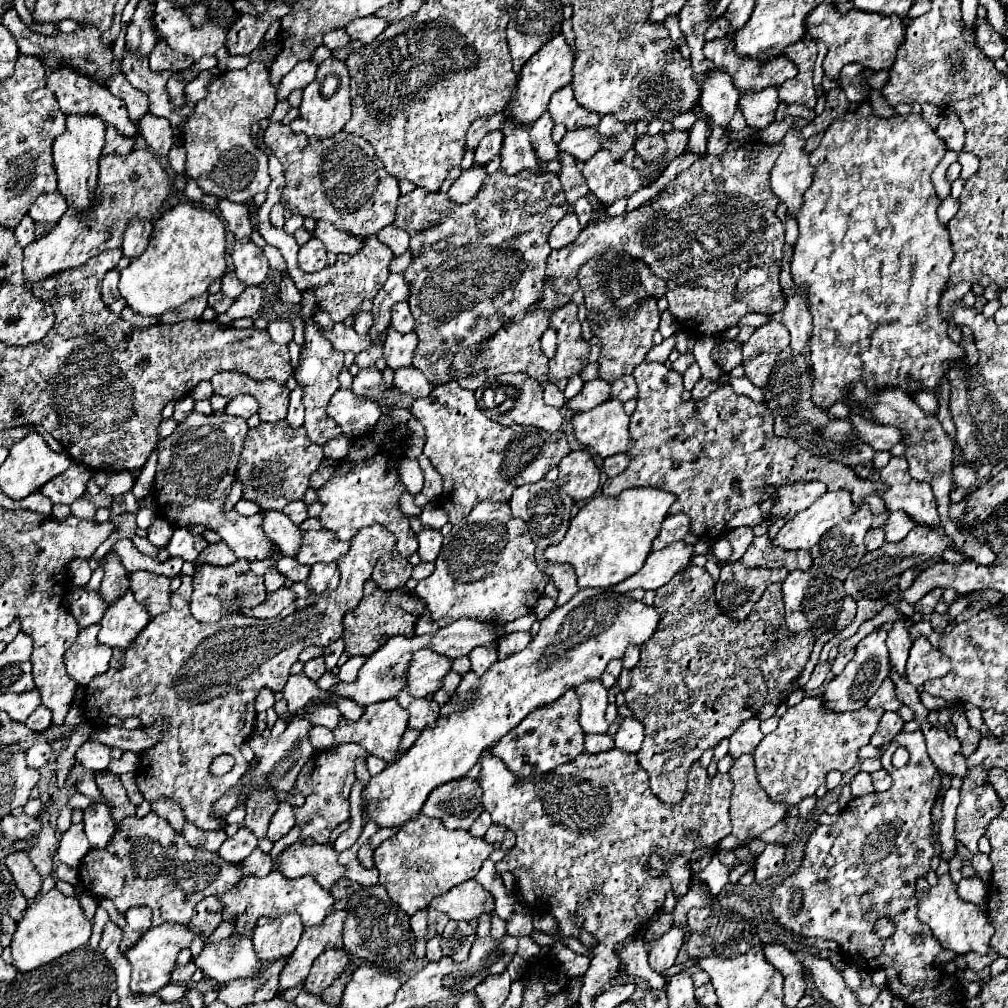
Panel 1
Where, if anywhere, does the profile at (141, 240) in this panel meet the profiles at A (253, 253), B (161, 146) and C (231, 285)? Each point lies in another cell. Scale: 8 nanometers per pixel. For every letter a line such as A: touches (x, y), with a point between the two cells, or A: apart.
A: apart
B: apart
C: apart

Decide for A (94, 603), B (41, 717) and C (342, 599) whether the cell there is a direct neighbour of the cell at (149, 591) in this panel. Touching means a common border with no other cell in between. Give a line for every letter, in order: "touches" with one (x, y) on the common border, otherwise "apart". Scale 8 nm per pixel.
A: apart
B: apart
C: touches (166, 610)

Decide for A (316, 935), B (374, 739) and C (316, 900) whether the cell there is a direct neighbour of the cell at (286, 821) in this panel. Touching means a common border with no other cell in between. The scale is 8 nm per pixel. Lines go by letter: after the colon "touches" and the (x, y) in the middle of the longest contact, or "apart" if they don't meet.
A: apart
B: apart
C: apart

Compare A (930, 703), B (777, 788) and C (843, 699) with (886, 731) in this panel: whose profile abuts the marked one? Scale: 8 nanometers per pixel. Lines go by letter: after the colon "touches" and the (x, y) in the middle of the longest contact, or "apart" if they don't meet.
A: apart
B: touches (876, 726)
C: apart

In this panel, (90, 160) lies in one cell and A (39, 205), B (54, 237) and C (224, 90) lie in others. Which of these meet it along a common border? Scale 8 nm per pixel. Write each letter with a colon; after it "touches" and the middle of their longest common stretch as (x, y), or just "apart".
A: touches (63, 196)
B: touches (95, 190)
C: apart

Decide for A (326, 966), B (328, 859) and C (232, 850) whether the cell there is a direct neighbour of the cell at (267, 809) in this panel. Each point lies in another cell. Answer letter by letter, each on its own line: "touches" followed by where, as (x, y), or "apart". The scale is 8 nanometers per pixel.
A: apart
B: apart
C: touches (250, 831)

